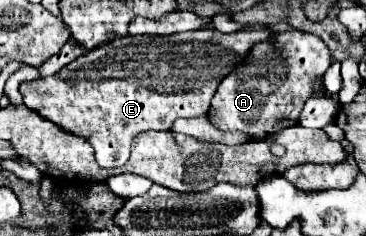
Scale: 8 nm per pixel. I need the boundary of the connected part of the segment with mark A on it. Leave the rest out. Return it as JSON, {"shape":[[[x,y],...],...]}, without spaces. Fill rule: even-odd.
{"shape":[[[300,30],[274,34],[270,42],[256,44],[244,64],[220,82],[208,110],[208,120],[222,132],[244,132],[248,142],[260,142],[282,128],[296,126],[304,102],[324,94],[314,88],[314,82],[324,76],[330,62],[332,56],[322,38]]]}

